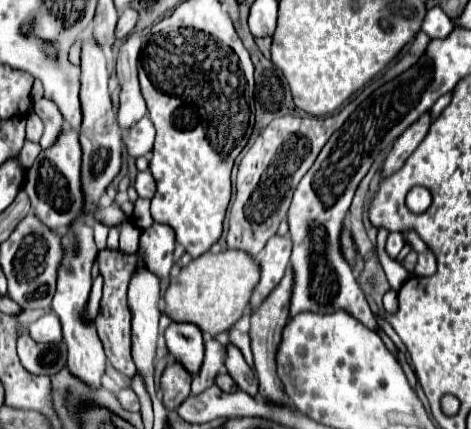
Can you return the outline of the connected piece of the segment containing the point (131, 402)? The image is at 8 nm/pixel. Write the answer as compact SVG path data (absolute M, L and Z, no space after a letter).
M124 388L118 392L118 400L120 404L126 408L126 410L132 410L132 412L138 412L140 410L140 400L136 396L136 392L132 388Z

